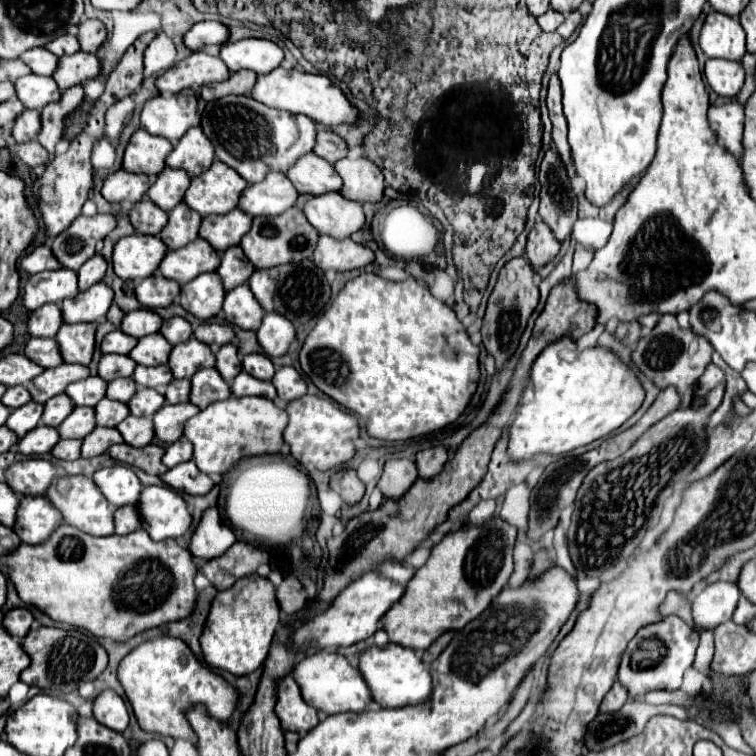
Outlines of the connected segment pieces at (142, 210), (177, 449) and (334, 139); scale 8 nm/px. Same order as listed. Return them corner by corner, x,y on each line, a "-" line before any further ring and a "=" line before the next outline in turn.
141,200
131,206
129,222
139,234
159,234
167,224
167,212
163,212
151,200
=
179,438
177,442
173,442
173,444
167,446
167,450
165,450
165,454
163,454
161,460
163,460
163,464
165,464
167,468
173,468
173,466
179,464
179,462
191,460
191,456
193,456
193,446
191,446
191,442
185,440
185,438
=
319,128
317,130
317,142
315,142
313,152
333,164
339,158
345,158
347,156
347,144
345,144
343,138
339,138
337,134
333,134
331,130

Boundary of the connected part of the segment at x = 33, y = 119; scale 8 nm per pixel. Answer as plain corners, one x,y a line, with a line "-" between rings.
23,110
21,116
15,118
11,136
13,136
17,142
27,142
27,140
33,140
33,138
37,136
39,128
41,128
39,110

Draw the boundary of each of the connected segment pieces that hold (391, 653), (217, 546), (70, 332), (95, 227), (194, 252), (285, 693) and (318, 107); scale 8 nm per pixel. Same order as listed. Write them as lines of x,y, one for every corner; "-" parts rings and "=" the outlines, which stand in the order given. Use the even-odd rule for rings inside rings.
387,644
383,648
371,646
359,658
359,670
369,684
375,702
385,708
401,708
401,706
417,706
429,700
433,692
433,680
429,668
421,662
415,650
409,650
401,644
=
207,508
205,516
201,518
193,538
189,552
201,560
217,558
229,550
229,546
235,544
235,534
229,526
219,522
219,510
217,508
=
63,324
55,336
63,362
89,364
95,350
97,324
=
97,214
93,218
77,216
73,224
63,230
51,244
51,250
61,266
79,270
85,260
95,254
95,244
115,228
115,216
=
197,238
183,248
177,248
173,252
169,250
167,256
161,260
159,272
169,280
185,284
197,274
217,270
217,266
219,266
217,250
213,250
213,246
203,238
=
293,674
285,676
281,680
281,684
277,686
275,712
281,720
283,730
287,730
287,732
303,734
303,732
309,732
311,728
315,728
319,724
317,710
313,706
309,706
307,702
303,702
301,688
295,682
=
279,66
277,70
271,70
269,74
259,74
257,82
251,90
251,98
255,98
257,102
261,102
269,108
287,110
293,114
305,114
323,126
335,126
341,122
351,124
357,118
357,110
347,102
343,92
331,84
331,80
327,76
307,74
307,72
299,72
295,68
287,70
287,68

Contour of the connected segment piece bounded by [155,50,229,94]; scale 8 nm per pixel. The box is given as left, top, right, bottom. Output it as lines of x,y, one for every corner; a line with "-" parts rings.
203,50
193,52
191,56
183,58
181,62
173,64
157,78
159,92
179,92
183,88
199,88
211,82
223,82
229,78
229,70
219,56
211,56

